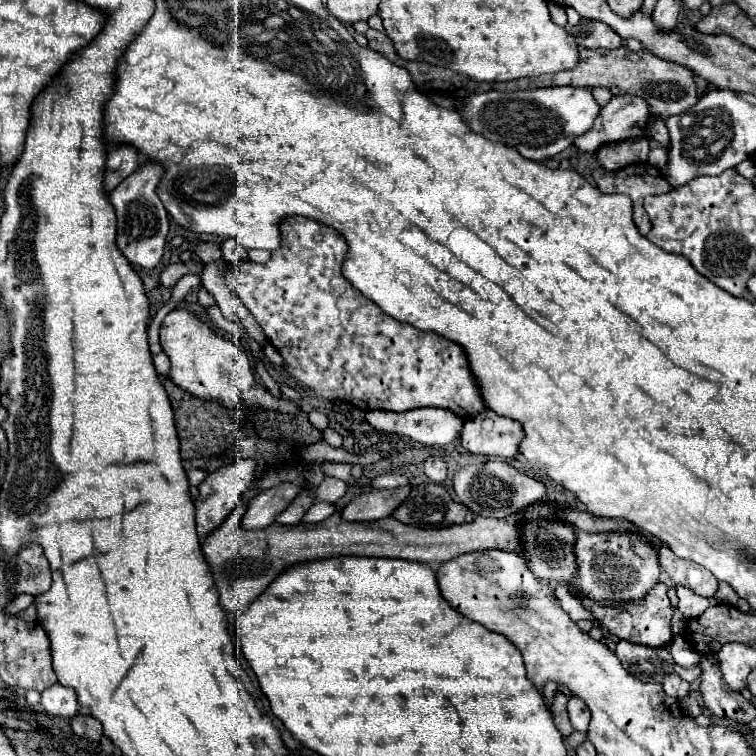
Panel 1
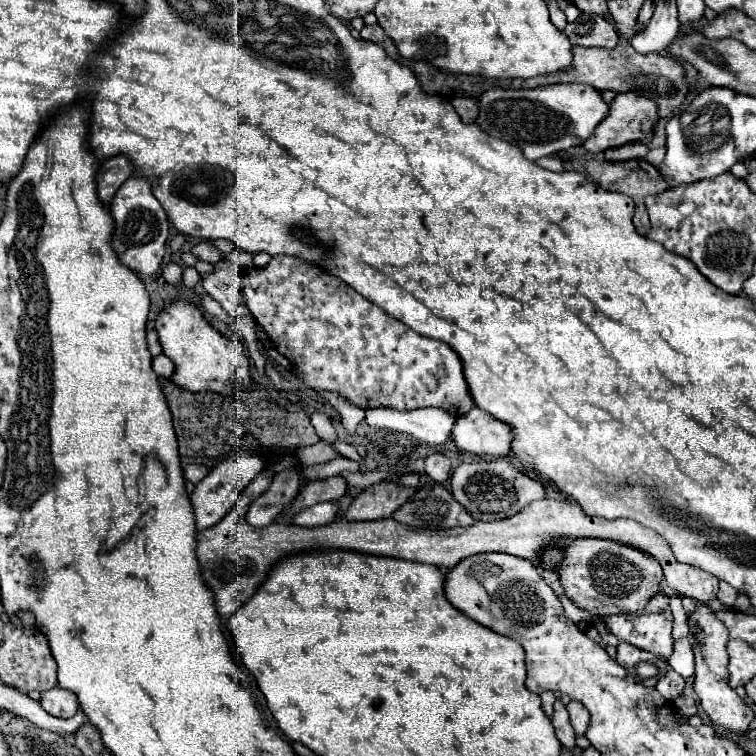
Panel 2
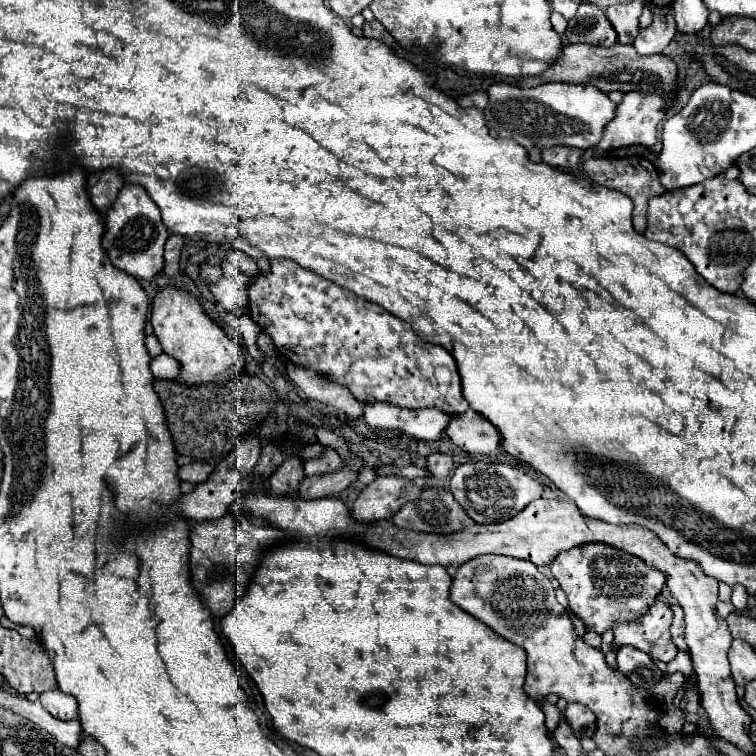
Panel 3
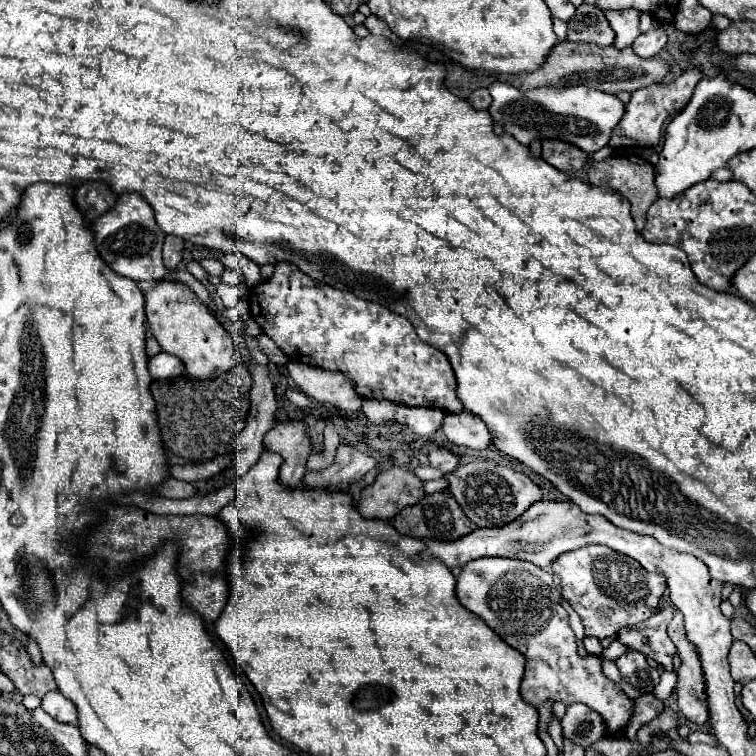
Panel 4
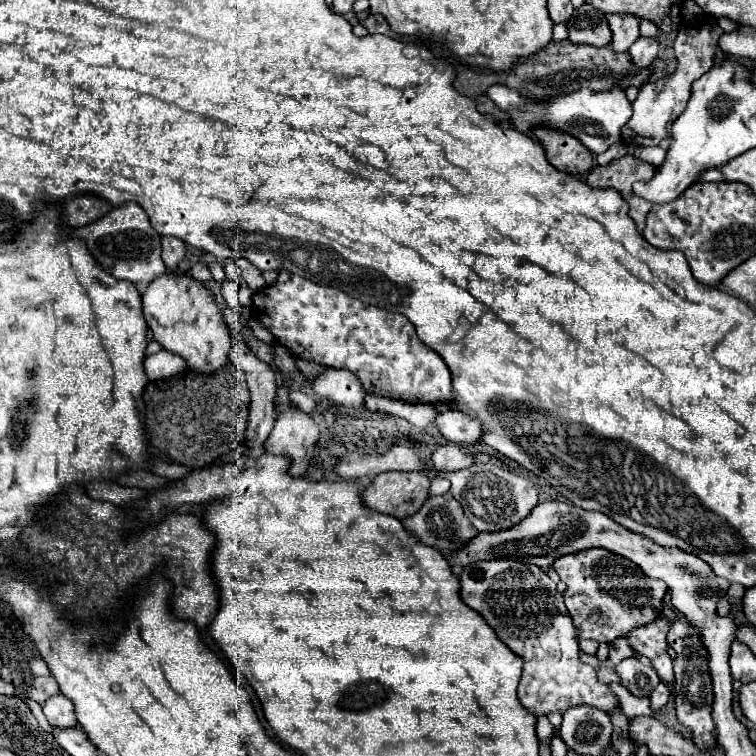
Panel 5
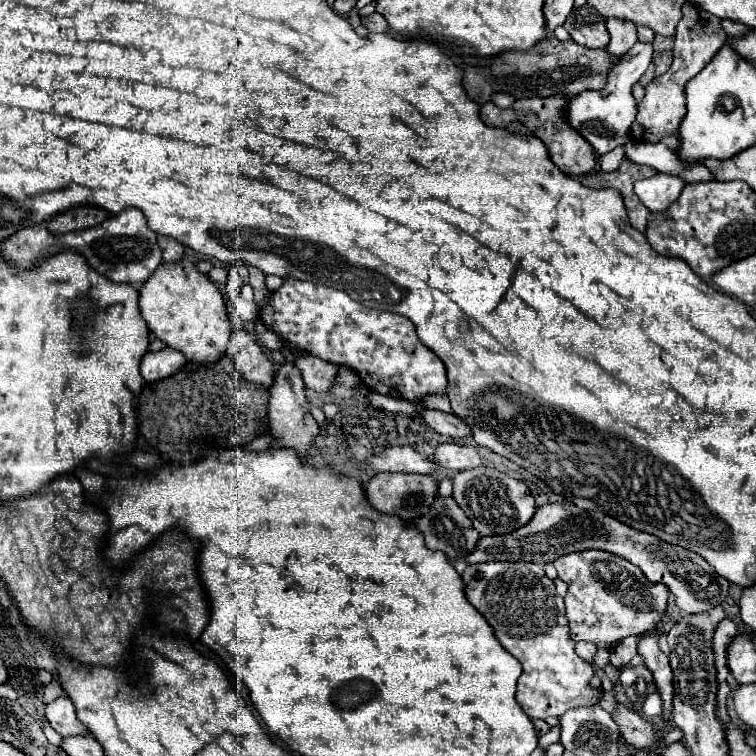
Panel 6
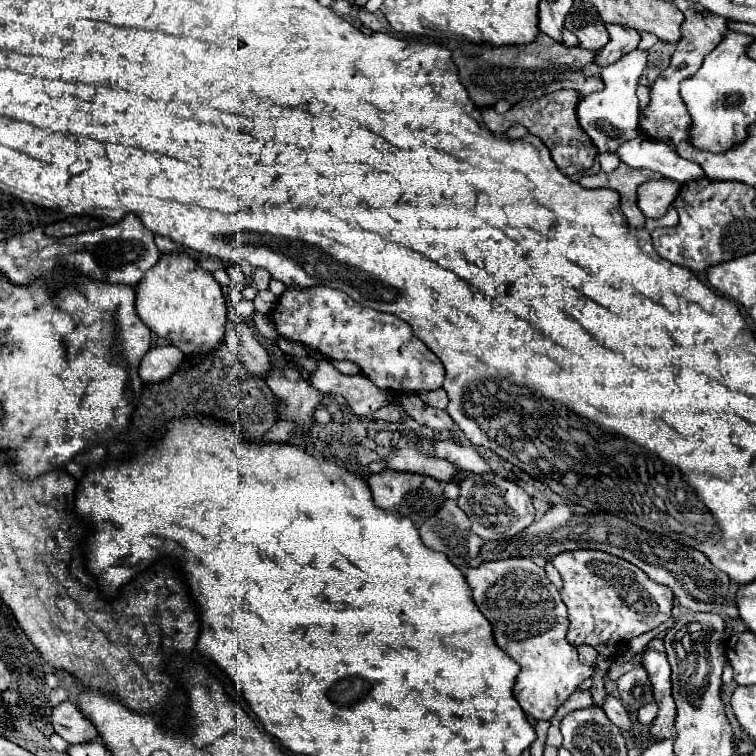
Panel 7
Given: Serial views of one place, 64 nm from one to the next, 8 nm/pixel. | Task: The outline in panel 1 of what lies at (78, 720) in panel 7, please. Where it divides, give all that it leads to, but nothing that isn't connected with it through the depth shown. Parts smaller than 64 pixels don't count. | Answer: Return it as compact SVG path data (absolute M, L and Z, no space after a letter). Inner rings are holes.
M60 684L44 690L40 704L48 714L58 716L58 718L66 718L66 720L70 720L78 712L78 700L76 700L74 690L60 686Z

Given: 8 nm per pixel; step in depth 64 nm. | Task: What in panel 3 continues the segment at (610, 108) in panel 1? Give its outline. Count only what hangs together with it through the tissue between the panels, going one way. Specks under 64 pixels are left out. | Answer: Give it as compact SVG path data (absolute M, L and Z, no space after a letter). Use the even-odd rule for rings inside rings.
M640 92L624 94L622 104L618 104L616 118L608 124L608 130L606 130L604 138L600 140L598 148L616 150L616 148L626 148L626 146L634 146L634 144L652 148L658 142L658 124L660 124L660 120L674 108L674 104L676 104L676 98L674 98L672 106L666 108L666 100L660 98L660 96L646 96L646 94L640 94Z

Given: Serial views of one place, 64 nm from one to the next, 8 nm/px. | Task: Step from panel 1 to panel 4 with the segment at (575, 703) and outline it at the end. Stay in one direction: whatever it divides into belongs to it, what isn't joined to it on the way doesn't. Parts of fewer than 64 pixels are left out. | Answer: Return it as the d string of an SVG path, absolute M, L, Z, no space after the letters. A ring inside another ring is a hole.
M572 704L566 708L562 718L562 734L584 750L592 748L592 744L606 738L606 722L594 710L584 704Z

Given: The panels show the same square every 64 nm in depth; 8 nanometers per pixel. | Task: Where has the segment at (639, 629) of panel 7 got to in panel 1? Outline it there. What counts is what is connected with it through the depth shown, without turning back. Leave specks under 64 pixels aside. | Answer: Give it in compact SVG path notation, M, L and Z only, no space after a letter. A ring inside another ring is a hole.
M576 534L572 552L576 554L578 574L574 588L580 596L596 602L632 602L640 600L652 590L660 576L660 564L656 550L652 550L646 538L636 534Z

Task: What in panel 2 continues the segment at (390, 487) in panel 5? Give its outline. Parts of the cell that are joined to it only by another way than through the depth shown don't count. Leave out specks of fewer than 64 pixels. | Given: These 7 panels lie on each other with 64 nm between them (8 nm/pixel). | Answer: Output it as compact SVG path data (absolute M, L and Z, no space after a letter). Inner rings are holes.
M382 480L368 486L354 498L346 510L346 520L380 520L390 518L416 490L392 480Z

